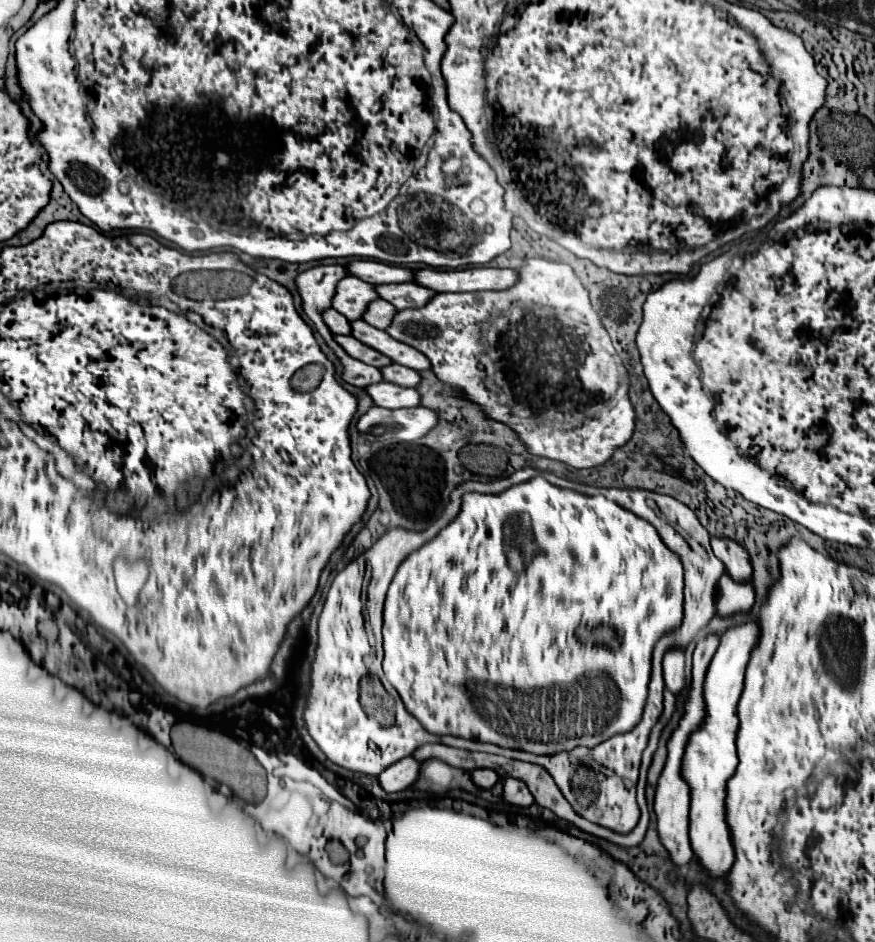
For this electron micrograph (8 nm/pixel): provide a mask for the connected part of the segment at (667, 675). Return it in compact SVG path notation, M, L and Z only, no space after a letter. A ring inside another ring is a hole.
M671 649L663 657L663 679L665 687L673 693L679 695L685 689L685 657L683 651Z

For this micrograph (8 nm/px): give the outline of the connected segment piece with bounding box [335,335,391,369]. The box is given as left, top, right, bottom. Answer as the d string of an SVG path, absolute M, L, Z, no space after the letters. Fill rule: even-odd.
M335 335L335 341L353 357L353 359L359 359L367 365L373 365L373 367L387 367L391 365L391 359L387 359L385 355L379 355L379 351L375 351L373 347L367 347L365 343L359 343L357 339L353 339L353 335Z

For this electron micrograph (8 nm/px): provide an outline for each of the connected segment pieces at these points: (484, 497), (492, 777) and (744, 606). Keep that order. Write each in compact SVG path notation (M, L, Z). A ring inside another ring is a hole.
M537 475L529 481L513 485L513 487L509 487L501 493L477 493L477 491L465 493L459 515L447 527L443 527L437 537L433 537L423 547L419 547L415 553L407 555L403 559L403 563L399 565L399 569L393 577L393 583L389 585L389 591L387 591L387 597L385 597L385 607L383 607L383 651L385 651L383 671L389 679L389 683L401 695L407 711L411 715L415 715L427 731L431 731L435 735L457 735L457 737L465 737L465 739L495 743L495 745L501 745L501 747L513 747L513 749L517 747L517 749L525 749L525 751L539 753L539 755L551 755L551 753L557 753L557 751L569 751L577 745L595 747L595 745L603 743L605 739L609 739L613 735L631 731L631 727L635 727L635 723L639 723L639 719L643 715L645 701L647 701L647 683L651 681L651 651L653 651L655 643L667 631L675 631L675 627L679 627L679 623L683 623L683 563L681 563L679 555L675 555L671 549L665 547L665 543L663 543L663 539L659 539L655 527L651 527L651 523L645 523L645 519L631 515L631 511L619 507L617 503L609 501L605 495L583 495L583 493L573 491L573 489L563 489L563 487L551 485L545 477ZM511 555L523 557L525 559L523 567L513 567L511 561L509 561ZM571 605L573 605L573 609L583 609L583 615L577 615L577 611L573 611ZM581 623L587 623L589 627L599 625L599 623L611 625L619 635L619 649L611 647L607 643L599 643L599 645L595 645L591 641L581 643L575 635L575 631ZM509 627L513 627L513 631L519 627L519 659L523 659L523 663L519 667L511 665L511 667L503 669L505 679L501 677L501 683L505 683L505 687L511 687L511 689L525 691L525 705L539 705L539 717L551 719L551 729L545 729L543 733L529 731L537 723L527 723L525 719L513 715L513 713L519 713L519 709L521 709L521 703L517 699L501 699L501 693L491 693L491 689L493 689L491 687L493 635L495 635L495 639L499 639L497 633L501 633L501 629L507 631ZM611 655L615 655L615 663L607 667L607 675L597 675L597 679L601 677L601 681L599 681L601 685L595 685L595 687L591 685L593 695L589 695L589 681L595 681L595 679L589 679L589 667L593 667L593 663L609 663ZM397 677L403 677L403 685L397 685ZM573 695L575 695L575 701L585 699L585 703L579 703L579 707L583 709L583 713L587 711L585 713L587 717L577 717L577 721L583 721L583 727L573 729L573 731L555 731L557 723L555 723L553 711L557 711L559 701L567 701L567 697L571 697L571 701L573 701ZM593 707L597 709L597 713L589 713L589 709L593 709Z
M475 769L471 771L471 777L479 787L493 787L499 781L499 773L491 769Z
M723 575L717 585L717 615L727 617L737 611L749 611L755 603L755 589L751 583L735 583L731 575Z

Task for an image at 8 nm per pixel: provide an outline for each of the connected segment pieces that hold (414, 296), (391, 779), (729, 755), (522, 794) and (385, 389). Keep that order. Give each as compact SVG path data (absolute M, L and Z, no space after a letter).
M399 283L399 285L377 285L377 293L379 293L379 297L381 299L385 299L385 301L389 301L389 303L393 303L399 311L401 309L417 309L417 307L423 307L423 305L427 305L429 301L431 301L431 297L433 295L437 295L437 293L433 293L431 289L425 289L425 287L419 287L417 283Z
M415 757L401 759L399 763L387 767L379 775L379 783L387 793L403 791L411 787L411 783L415 783L415 775L419 775L419 767L421 767L421 761L417 761Z
M747 621L729 627L721 635L721 645L709 665L707 679L705 679L705 705L707 717L703 725L689 737L687 751L683 757L683 779L691 787L691 825L689 837L691 847L701 861L701 865L713 875L723 877L731 865L735 863L735 849L731 845L731 829L727 827L727 813L725 813L725 799L727 799L727 779L735 773L739 765L737 751L735 751L735 737L739 729L739 719L735 707L739 703L739 695L743 693L743 675L747 669L747 659L759 641L757 633L759 621Z
M505 779L505 793L503 799L513 805L529 807L533 803L533 795L521 779Z
M375 383L367 387L367 393L373 397L375 405L385 409L401 409L401 407L417 407L419 391L415 387L395 387L395 383Z

